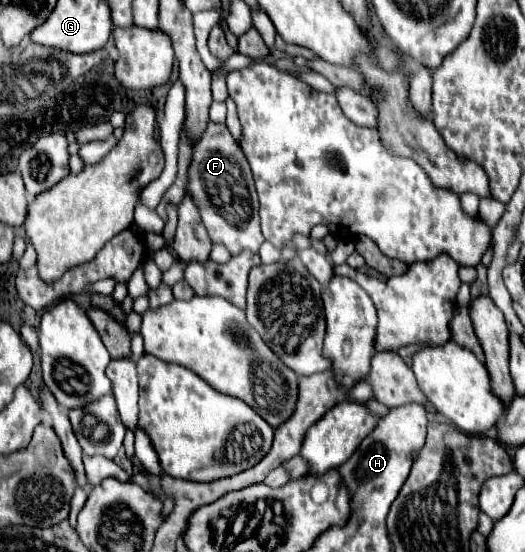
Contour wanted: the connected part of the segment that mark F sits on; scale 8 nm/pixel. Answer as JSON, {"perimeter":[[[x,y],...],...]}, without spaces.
{"perimeter":[[[208,121],[204,133],[194,143],[194,155],[186,177],[186,195],[196,203],[212,243],[222,243],[230,255],[238,255],[244,249],[258,253],[264,243],[258,217],[258,195],[246,155],[226,125]]]}

